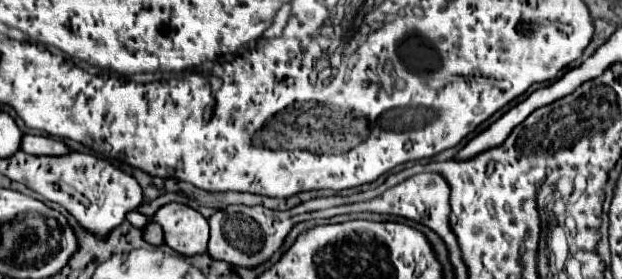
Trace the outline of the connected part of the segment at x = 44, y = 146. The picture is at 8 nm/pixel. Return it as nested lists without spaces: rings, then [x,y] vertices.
[[[24,135],[20,141],[20,149],[30,155],[62,155],[68,151],[68,147],[60,139],[44,135]]]

